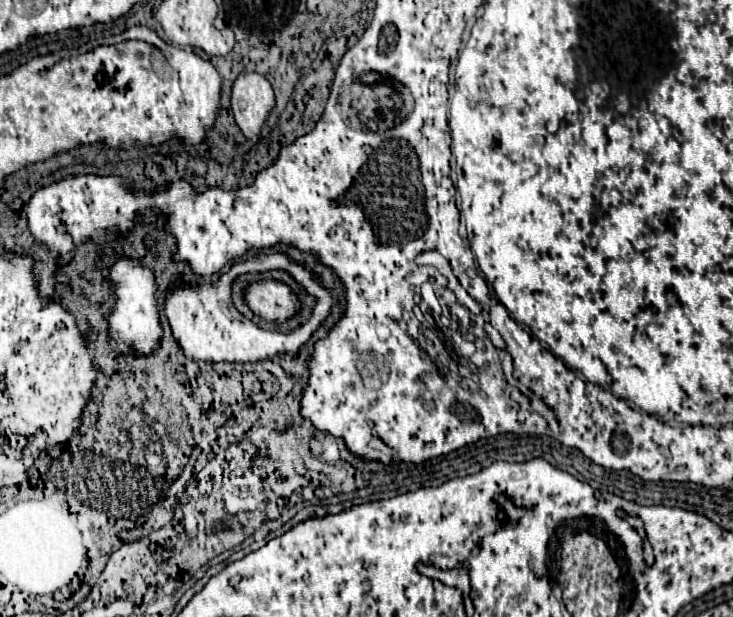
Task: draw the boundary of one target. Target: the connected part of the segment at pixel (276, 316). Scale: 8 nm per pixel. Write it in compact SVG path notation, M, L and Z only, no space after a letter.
M277 280L249 284L247 302L255 314L271 322L283 322L297 312L295 296Z

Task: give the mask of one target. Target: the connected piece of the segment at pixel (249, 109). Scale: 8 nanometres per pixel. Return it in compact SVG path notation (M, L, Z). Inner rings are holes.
M255 72L241 74L231 92L231 104L235 122L247 136L247 140L259 136L267 116L275 108L275 96L271 84Z

